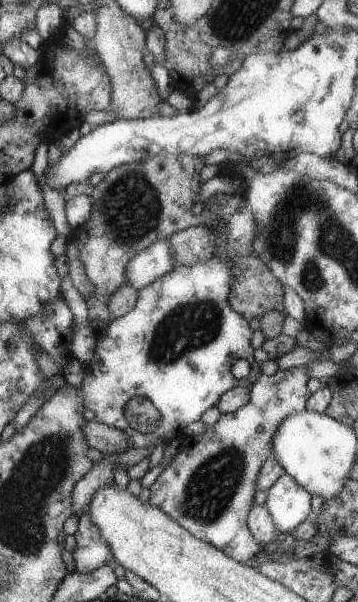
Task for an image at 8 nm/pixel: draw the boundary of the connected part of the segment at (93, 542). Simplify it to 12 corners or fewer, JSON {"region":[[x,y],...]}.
{"region":[[89,512],[74,535],[71,573],[87,574],[114,560]]}

